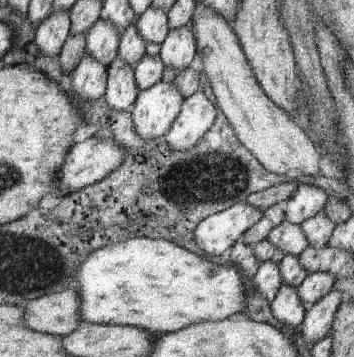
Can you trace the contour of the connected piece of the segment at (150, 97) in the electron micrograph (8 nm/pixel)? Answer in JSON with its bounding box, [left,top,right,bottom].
[131,82,184,138]

